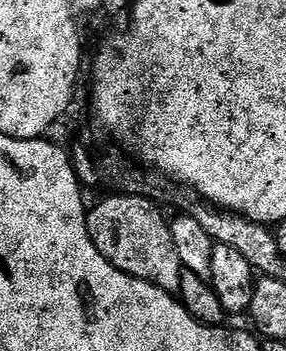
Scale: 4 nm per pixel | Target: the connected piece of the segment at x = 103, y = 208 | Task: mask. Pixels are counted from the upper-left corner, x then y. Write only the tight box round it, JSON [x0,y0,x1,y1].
[88,195,181,295]

